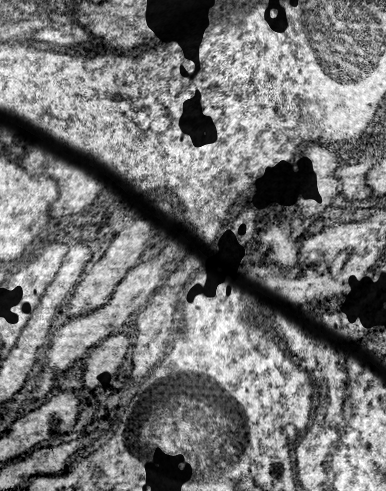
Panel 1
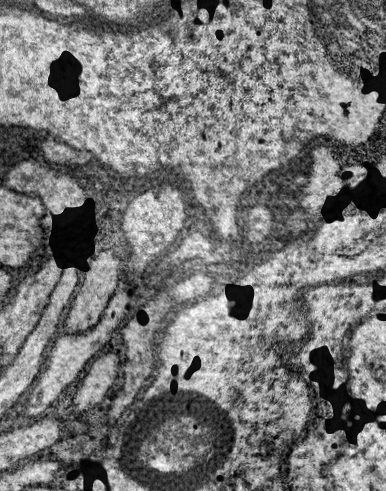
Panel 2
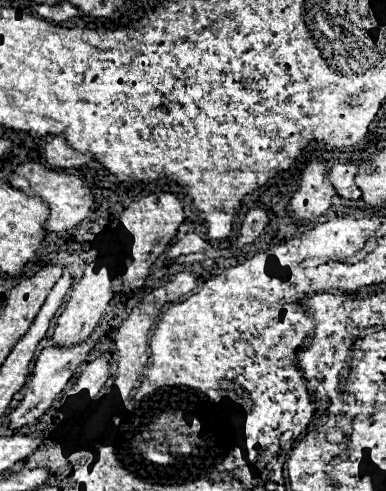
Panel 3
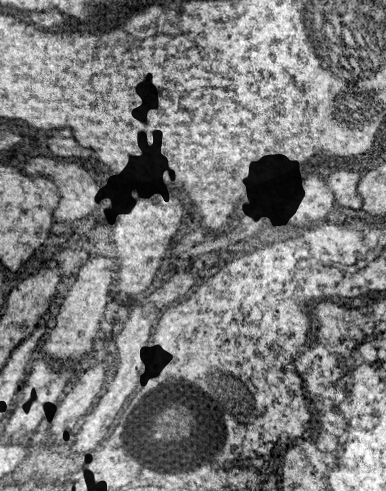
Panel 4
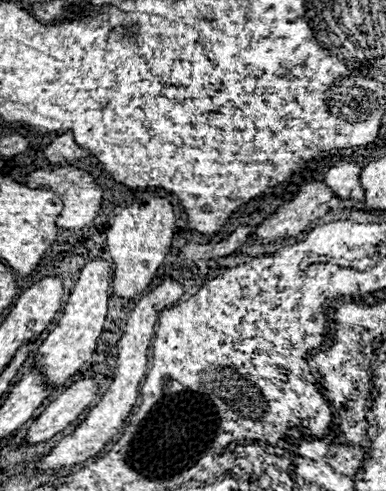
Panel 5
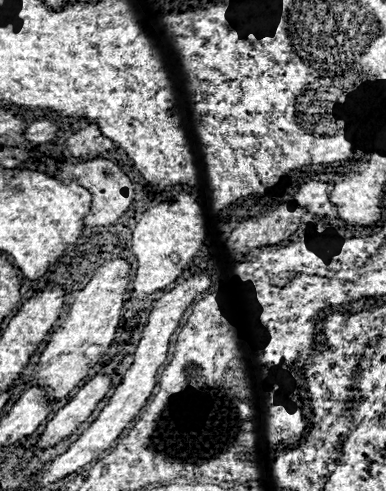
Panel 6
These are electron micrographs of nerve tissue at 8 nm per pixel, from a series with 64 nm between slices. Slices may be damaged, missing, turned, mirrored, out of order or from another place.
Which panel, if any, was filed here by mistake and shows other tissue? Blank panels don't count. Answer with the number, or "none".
none

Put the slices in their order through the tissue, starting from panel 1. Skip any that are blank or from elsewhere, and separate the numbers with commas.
1, 2, 3, 4, 5, 6

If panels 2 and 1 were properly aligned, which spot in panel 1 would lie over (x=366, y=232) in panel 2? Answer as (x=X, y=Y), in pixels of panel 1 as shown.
(x=350, y=249)

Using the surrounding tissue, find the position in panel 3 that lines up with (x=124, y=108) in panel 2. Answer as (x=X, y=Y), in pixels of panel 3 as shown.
(x=127, y=107)

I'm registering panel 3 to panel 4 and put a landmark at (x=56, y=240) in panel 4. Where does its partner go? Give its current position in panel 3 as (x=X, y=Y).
(x=52, y=249)

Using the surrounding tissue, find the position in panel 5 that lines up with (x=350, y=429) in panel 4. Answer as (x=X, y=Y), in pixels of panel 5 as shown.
(x=370, y=430)

